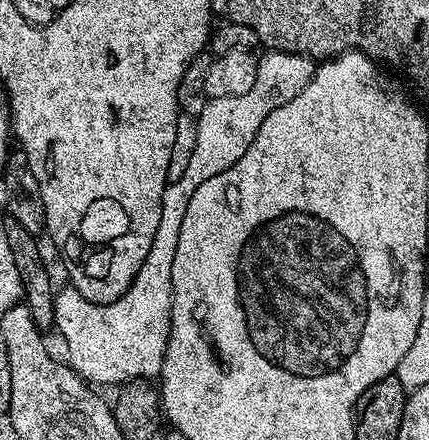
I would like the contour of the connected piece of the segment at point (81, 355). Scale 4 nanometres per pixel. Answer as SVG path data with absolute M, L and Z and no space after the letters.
M266 50L264 54L257 60L255 85L248 93L240 97L209 99L203 113L197 116L195 153L191 153L191 161L187 161L183 177L165 185L155 241L151 241L147 261L143 261L129 289L115 301L99 304L84 299L71 285L65 285L62 291L60 288L54 294L55 331L61 334L69 350L69 366L86 383L98 388L116 388L134 381L153 381L160 376L171 329L171 265L175 262L175 245L179 245L179 229L183 225L183 213L187 213L191 193L195 193L203 181L211 181L215 173L223 173L223 169L235 165L235 161L247 153L247 145L251 145L259 133L259 125L263 125L267 113L275 113L275 109L287 105L291 97L299 97L318 68L318 64L307 55L271 50Z

